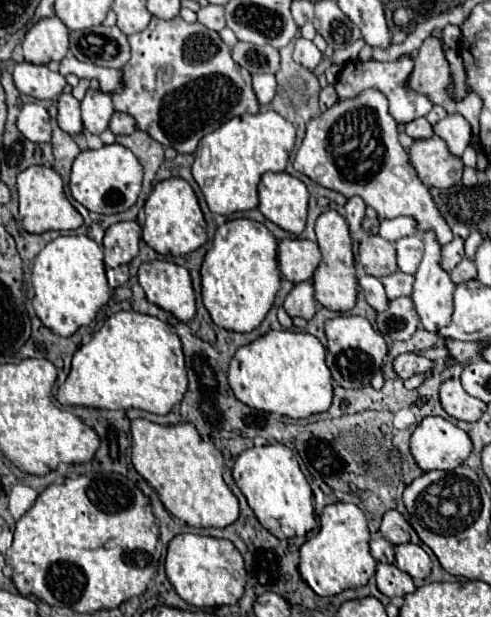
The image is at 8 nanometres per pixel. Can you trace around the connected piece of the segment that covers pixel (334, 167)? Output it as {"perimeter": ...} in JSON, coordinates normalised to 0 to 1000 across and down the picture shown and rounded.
{"perimeter":[[[741,146],[729,159],[688,165],[664,182],[656,182],[648,191],[635,191],[623,207],[623,220],[615,237],[603,246],[599,272],[627,285],[631,292],[648,295],[660,305],[684,308],[701,314],[705,321],[733,318],[745,334],[758,334],[770,344],[770,353],[811,353],[811,350],[839,350],[855,366],[847,366],[851,376],[884,376],[888,389],[896,395],[912,395],[921,389],[921,373],[908,363],[904,350],[896,347],[896,334],[880,321],[876,308],[859,298],[851,288],[843,269],[835,266],[831,246],[811,230],[811,204],[802,191],[790,185],[790,165],[782,152],[770,152],[770,146]]]}

